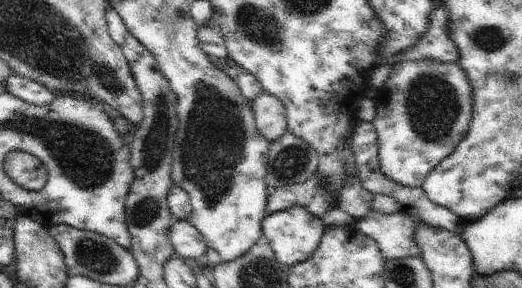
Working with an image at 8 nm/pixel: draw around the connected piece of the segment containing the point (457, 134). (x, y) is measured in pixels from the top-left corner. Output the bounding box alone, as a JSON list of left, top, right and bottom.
[373,60,473,187]

